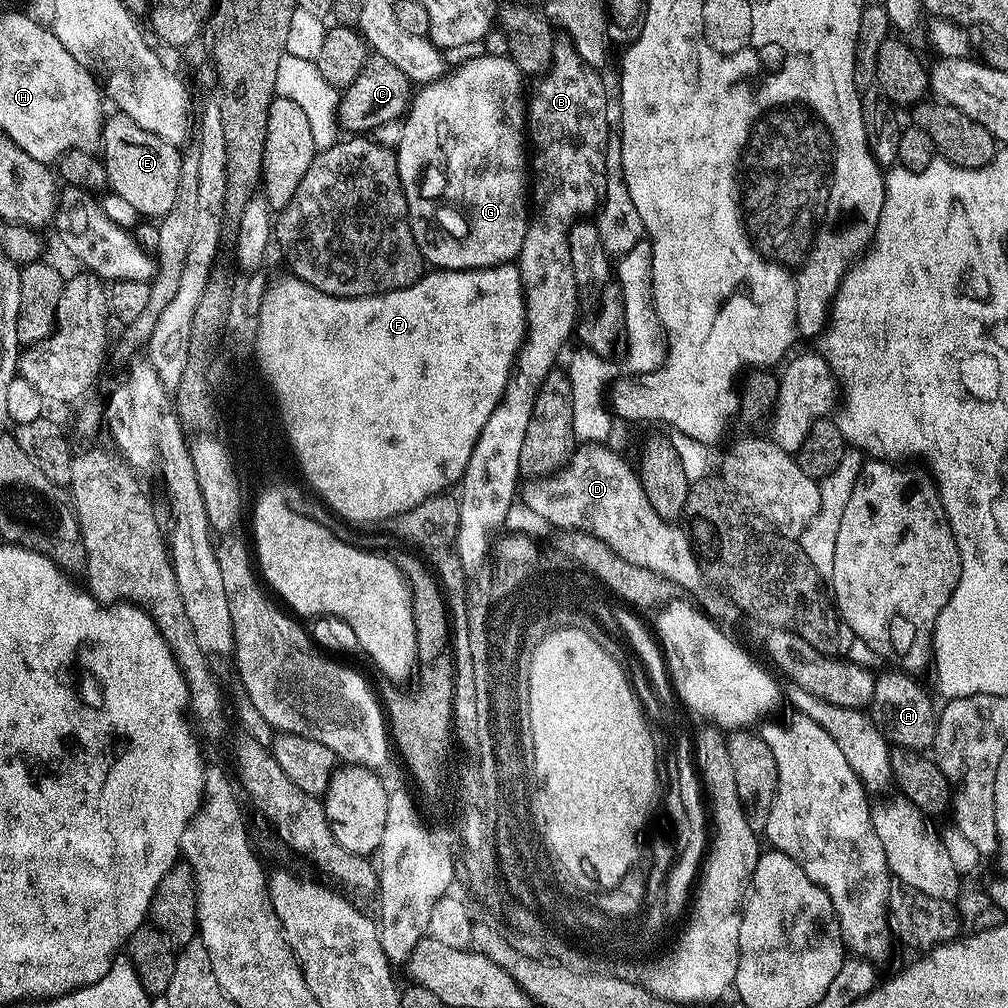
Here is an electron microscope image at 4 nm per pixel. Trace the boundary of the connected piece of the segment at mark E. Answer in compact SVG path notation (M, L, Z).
M115 115L105 119L98 145L108 179L107 187L118 194L118 198L130 202L141 217L165 216L170 206L174 206L174 198L178 198L181 153L176 153L179 152L177 145L158 138L158 134L150 134L150 130L142 130L142 126L129 116Z

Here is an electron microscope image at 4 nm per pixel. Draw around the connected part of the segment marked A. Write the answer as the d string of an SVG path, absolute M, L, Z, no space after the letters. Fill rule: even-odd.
M888 670L879 673L874 686L874 698L870 705L870 715L880 731L896 748L913 750L931 749L936 737L938 704L928 697L928 692L919 684L915 675L903 670Z

